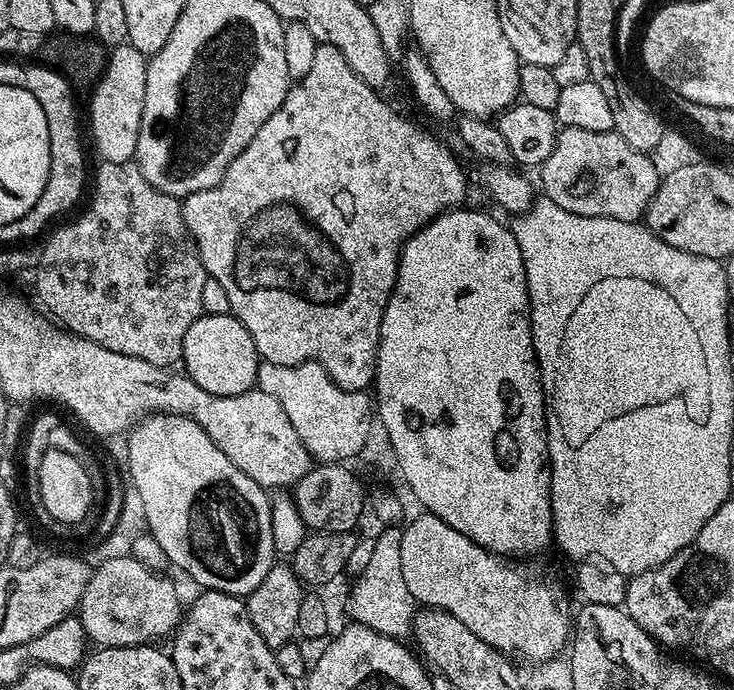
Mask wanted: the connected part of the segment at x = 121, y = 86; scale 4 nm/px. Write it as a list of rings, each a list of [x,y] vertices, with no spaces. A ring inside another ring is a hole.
[[[126,43],[109,51],[108,65],[90,93],[92,105],[88,108],[92,140],[101,161],[126,162],[135,157],[138,132],[142,126],[142,102],[146,102],[147,69],[148,60],[133,44]]]

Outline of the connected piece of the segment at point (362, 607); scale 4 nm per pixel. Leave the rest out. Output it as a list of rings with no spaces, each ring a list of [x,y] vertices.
[[[399,525],[383,527],[375,537],[375,546],[369,563],[353,581],[348,610],[355,623],[366,625],[376,633],[392,639],[404,640],[411,635],[416,603],[406,587],[402,575],[401,534]]]

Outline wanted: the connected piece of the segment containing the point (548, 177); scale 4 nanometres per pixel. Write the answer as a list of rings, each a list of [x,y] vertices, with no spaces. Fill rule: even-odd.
[[[561,127],[556,133],[556,145],[550,158],[546,158],[546,162],[538,168],[540,184],[544,187],[543,195],[562,206],[562,210],[570,210],[574,214],[614,218],[622,222],[639,221],[647,212],[648,203],[654,198],[662,179],[661,169],[656,169],[652,158],[647,152],[634,149],[616,131],[595,132]]]

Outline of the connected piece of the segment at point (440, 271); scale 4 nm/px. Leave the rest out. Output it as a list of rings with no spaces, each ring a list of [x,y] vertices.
[[[461,206],[452,209],[451,212],[443,212],[441,216],[436,216],[430,223],[420,231],[414,233],[412,237],[404,241],[404,249],[400,252],[400,265],[398,266],[398,274],[396,275],[396,285],[390,294],[390,298],[386,302],[386,310],[382,314],[382,330],[380,331],[380,345],[378,346],[378,354],[376,355],[376,378],[374,381],[374,408],[378,413],[378,419],[386,424],[387,433],[390,434],[390,440],[393,442],[394,454],[397,458],[396,467],[399,475],[402,477],[403,483],[406,484],[421,502],[425,513],[442,518],[442,522],[446,522],[450,526],[454,526],[454,530],[458,530],[458,534],[466,534],[466,538],[470,538],[478,546],[482,546],[487,552],[492,552],[495,556],[504,556],[512,554],[508,552],[517,552],[517,557],[528,558],[531,552],[540,552],[549,543],[554,540],[552,531],[552,495],[550,494],[550,482],[552,481],[552,471],[548,465],[548,417],[546,415],[546,401],[544,398],[544,384],[540,380],[540,363],[536,361],[536,347],[532,341],[532,308],[528,304],[528,283],[526,282],[526,266],[522,262],[522,250],[518,250],[518,242],[514,238],[511,227],[507,223],[499,224],[492,216],[487,216],[484,212],[475,212],[469,206]]]

